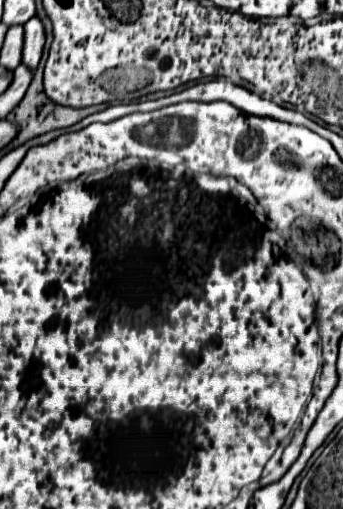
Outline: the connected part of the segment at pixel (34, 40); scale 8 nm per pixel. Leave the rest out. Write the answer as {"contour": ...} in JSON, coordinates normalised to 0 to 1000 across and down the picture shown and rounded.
{"contour":[[[93,33],[70,49],[70,96],[64,96],[64,124],[82,128],[82,136],[105,136],[111,132],[128,81],[134,81],[128,53],[122,53],[117,37]]]}

